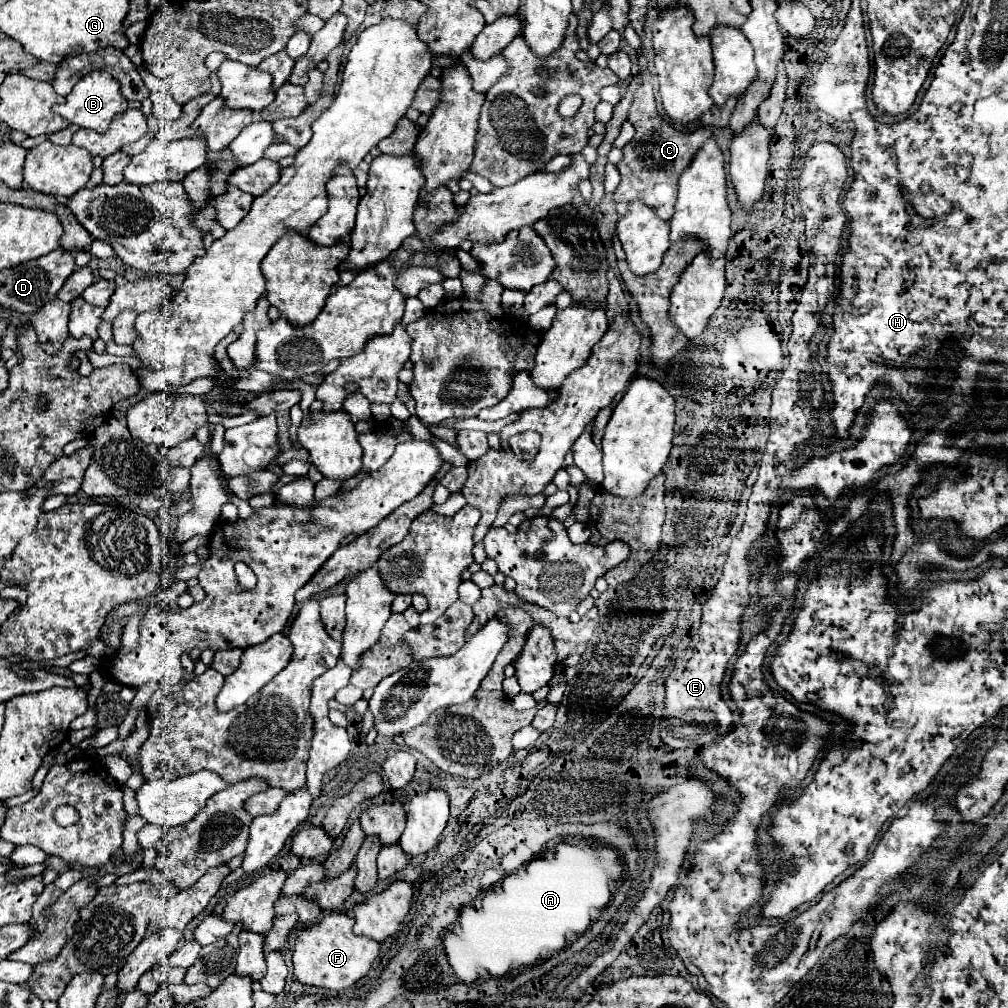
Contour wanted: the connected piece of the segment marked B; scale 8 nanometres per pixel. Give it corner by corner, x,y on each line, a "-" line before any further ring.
93,70
87,76
83,76
71,90
71,94
65,98
63,104
55,104
53,112
69,120
71,124
77,124
81,128
91,128
95,132
105,132
111,124
111,120
127,110
127,100
121,94
119,82
105,70

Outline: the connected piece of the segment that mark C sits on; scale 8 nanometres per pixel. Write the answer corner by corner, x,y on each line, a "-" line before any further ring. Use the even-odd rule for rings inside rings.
649,72
641,74
641,84
635,92
633,104
629,108
627,120
635,126
635,136
623,148
623,158
617,162
617,170
621,172
621,184
613,194
615,202
629,202
629,200
643,200
651,206
657,216
669,220
673,216
673,206
677,200
677,180
681,172
689,166
701,144
711,136
711,128
697,128
693,132
683,132
671,126
657,110
653,98
653,84
-
647,160
651,166
647,166

